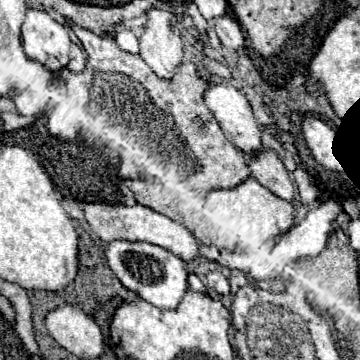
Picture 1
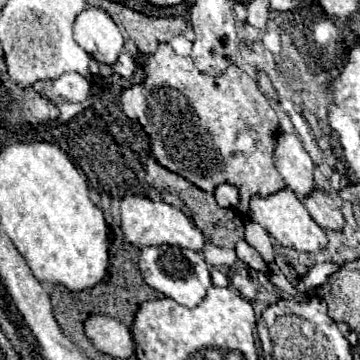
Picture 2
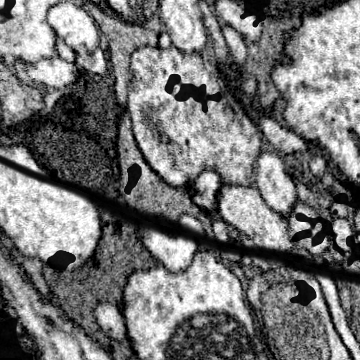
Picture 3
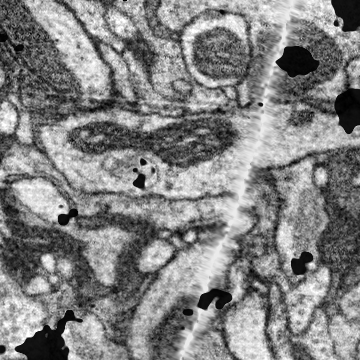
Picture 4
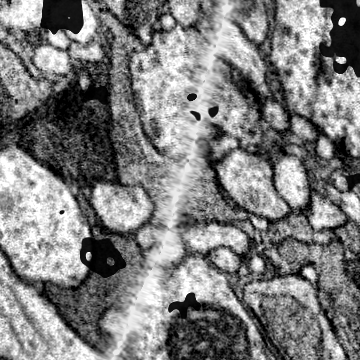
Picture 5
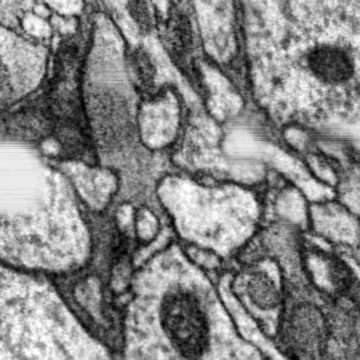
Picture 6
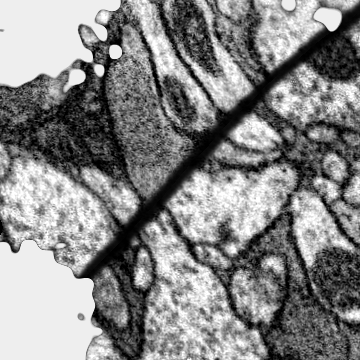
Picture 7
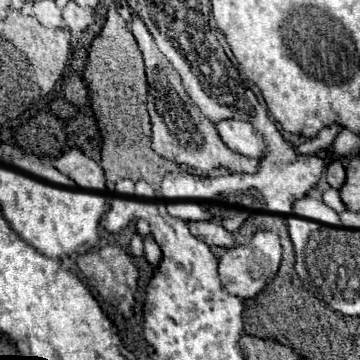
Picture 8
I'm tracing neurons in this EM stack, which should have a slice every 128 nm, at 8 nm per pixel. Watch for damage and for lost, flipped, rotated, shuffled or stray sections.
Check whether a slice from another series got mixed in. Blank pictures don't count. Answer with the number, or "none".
4

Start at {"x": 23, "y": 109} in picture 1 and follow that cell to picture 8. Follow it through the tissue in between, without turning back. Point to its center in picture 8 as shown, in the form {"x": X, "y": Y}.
{"x": 46, "y": 11}

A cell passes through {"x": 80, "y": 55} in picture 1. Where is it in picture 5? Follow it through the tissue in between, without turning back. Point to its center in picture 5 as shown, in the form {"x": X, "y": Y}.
{"x": 94, "y": 54}

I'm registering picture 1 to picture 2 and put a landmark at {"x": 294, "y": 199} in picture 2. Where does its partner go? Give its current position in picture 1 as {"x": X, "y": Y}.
{"x": 251, "y": 180}

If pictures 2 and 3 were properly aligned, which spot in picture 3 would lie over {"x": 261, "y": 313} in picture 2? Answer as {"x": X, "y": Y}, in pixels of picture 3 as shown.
{"x": 252, "y": 285}

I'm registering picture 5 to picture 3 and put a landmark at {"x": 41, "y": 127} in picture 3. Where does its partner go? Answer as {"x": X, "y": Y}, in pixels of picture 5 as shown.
{"x": 42, "y": 123}

